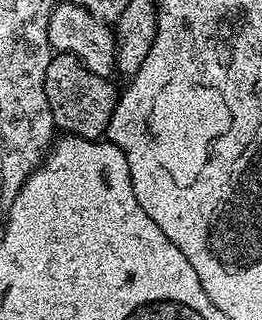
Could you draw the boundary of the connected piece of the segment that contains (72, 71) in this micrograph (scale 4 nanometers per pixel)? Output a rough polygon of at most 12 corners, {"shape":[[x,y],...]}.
{"shape":[[67,52],[51,55],[44,94],[55,129],[107,135],[119,89]]}

